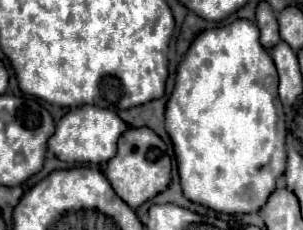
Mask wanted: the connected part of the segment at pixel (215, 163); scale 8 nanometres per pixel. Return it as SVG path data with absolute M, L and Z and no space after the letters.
M235 20L223 28L205 30L193 40L179 64L175 90L165 110L165 130L173 142L181 188L191 202L225 214L249 214L263 208L286 167L287 126L277 84L275 64L259 44L255 22Z

